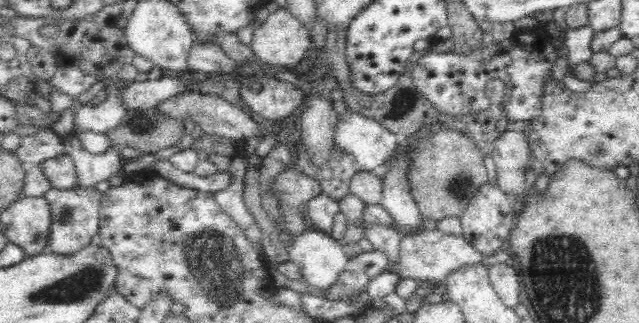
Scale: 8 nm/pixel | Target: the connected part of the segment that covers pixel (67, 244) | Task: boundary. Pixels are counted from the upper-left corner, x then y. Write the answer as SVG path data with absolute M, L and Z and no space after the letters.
M94 185L76 188L51 188L43 197L50 204L52 211L52 241L48 252L56 254L74 254L91 242L100 229L100 205L103 204L104 193L95 189Z

